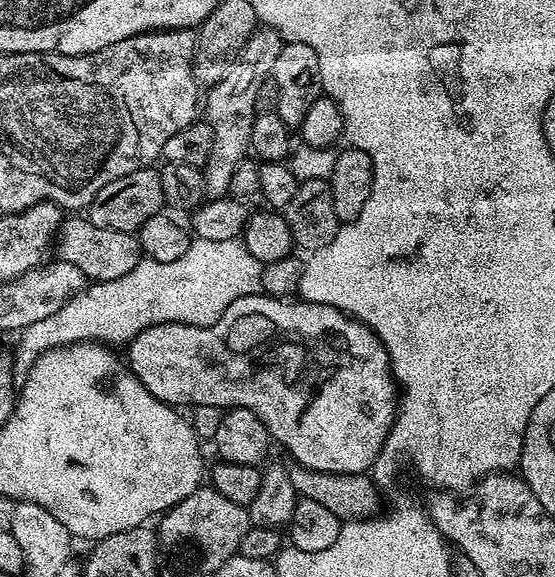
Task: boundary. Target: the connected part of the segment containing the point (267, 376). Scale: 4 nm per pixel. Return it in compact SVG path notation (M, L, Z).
M266 294L246 296L225 314L217 322L202 328L201 326L189 326L188 324L158 324L149 326L141 334L137 334L126 345L125 363L131 369L131 373L138 378L141 386L149 390L149 394L157 397L162 404L180 406L179 404L200 404L203 408L244 408L253 410L257 418L261 418L263 425L267 427L268 434L276 445L283 444L283 448L292 456L299 466L315 472L324 472L331 475L361 475L370 473L376 458L381 454L383 444L395 424L397 415L397 381L391 374L391 359L385 350L385 346L375 337L370 328L363 327L354 316L349 316L339 308L325 306L324 304L290 304L287 298L276 298Z

